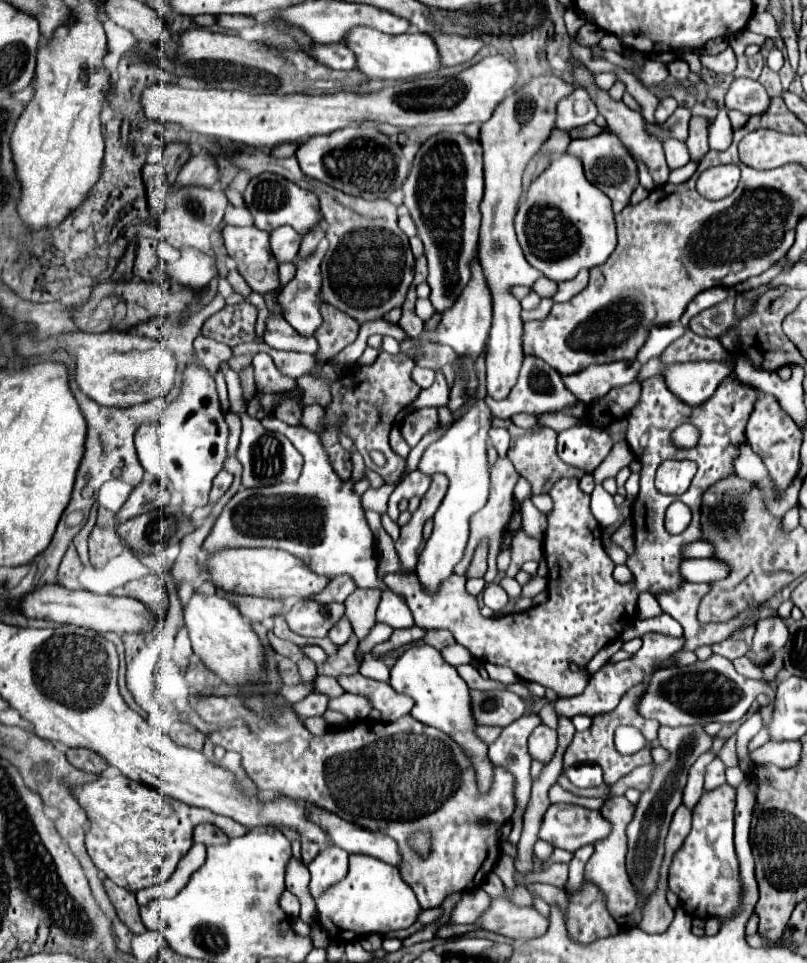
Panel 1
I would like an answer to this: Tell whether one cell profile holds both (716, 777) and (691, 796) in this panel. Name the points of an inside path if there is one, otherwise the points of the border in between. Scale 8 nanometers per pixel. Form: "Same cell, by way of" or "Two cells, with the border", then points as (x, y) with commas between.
Two cells, with the border (705, 791), (705, 769), (706, 766), (708, 766), (708, 764), (710, 764), (710, 762), (712, 762), (712, 760), (714, 760), (714, 758), (716, 757)

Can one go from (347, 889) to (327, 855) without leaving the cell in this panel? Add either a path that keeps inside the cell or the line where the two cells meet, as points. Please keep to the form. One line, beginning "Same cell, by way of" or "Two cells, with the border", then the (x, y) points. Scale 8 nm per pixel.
Two cells, with the border (315, 899), (318, 899), (318, 896), (321, 896), (322, 892), (325, 892), (330, 886), (337, 884), (346, 877), (349, 868), (349, 854)

